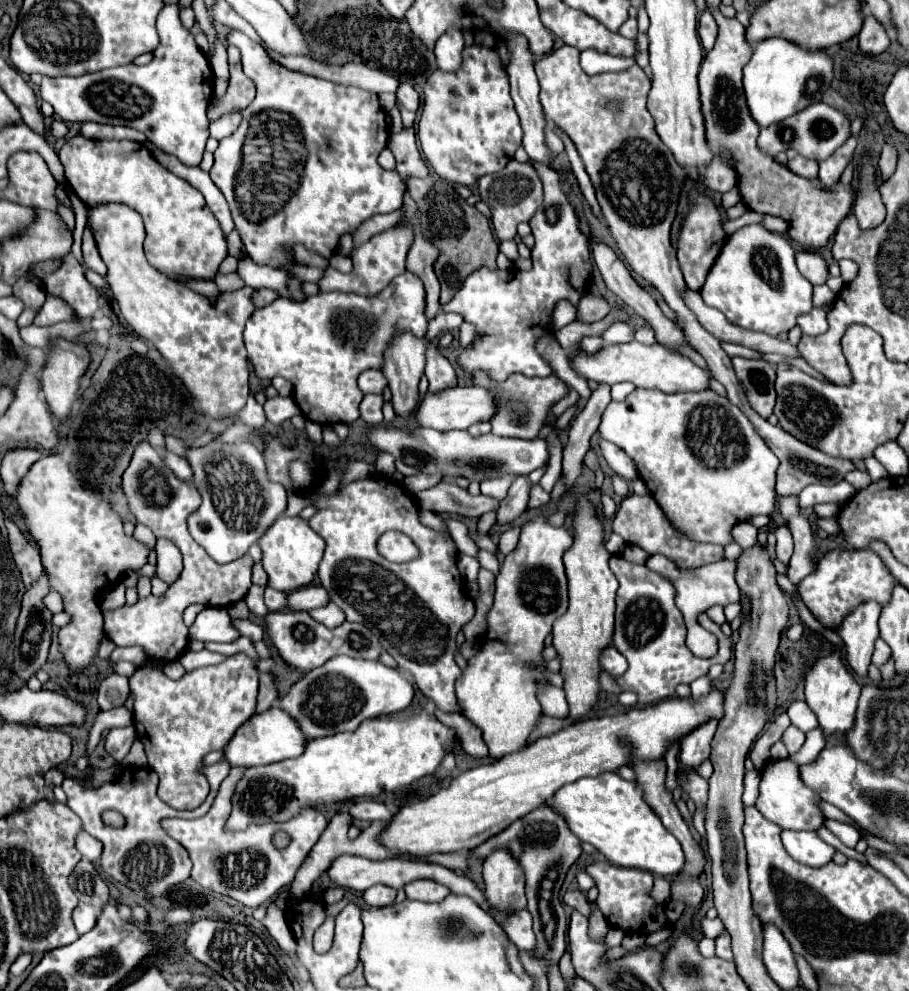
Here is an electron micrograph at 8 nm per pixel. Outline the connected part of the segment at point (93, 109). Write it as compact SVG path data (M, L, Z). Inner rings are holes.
M165 4L163 10L159 12L156 21L157 32L161 36L161 42L159 46L155 48L155 54L153 54L153 60L145 66L137 66L137 64L127 64L127 66L115 66L115 68L105 68L101 72L95 72L95 74L85 74L85 76L79 76L79 78L49 78L45 76L43 82L41 82L41 98L47 100L53 108L55 108L55 116L59 116L63 122L97 122L97 124L119 124L119 126L129 126L129 128L135 128L139 132L149 132L149 140L153 144L157 144L161 150L177 156L183 164L187 166L197 166L201 162L201 156L205 152L205 142L209 138L209 120L207 120L207 106L209 106L209 98L213 96L213 72L211 72L211 66L209 66L209 60L205 56L205 52L199 50L199 46L195 44L195 38L189 30L185 30L179 22L179 6L177 4Z

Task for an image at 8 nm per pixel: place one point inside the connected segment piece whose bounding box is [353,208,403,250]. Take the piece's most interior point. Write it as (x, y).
(378, 223)

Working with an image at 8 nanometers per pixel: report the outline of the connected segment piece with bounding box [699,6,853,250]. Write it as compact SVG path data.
M707 8L717 26L717 42L711 52L707 52L701 72L699 72L699 90L703 116L707 126L707 142L711 150L717 154L721 148L731 150L735 160L735 170L739 174L741 198L749 206L749 210L781 216L789 222L789 236L797 240L803 248L819 250L827 244L831 234L837 230L837 224L849 214L853 202L853 186L843 186L837 182L827 192L821 190L823 184L819 178L807 180L793 174L789 168L777 164L773 158L765 156L757 148L759 128L753 122L749 108L745 104L745 94L741 86L741 70L749 62L753 48L745 40L745 28L737 18L725 18L719 8Z

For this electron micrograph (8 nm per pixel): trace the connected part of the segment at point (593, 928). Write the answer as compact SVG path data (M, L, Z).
M592 902L592 904L592 912L595 913L592 913L589 917L589 935L591 936L591 938L599 940L606 936L609 931L610 925L604 915L600 913L601 911L596 906L596 903Z

